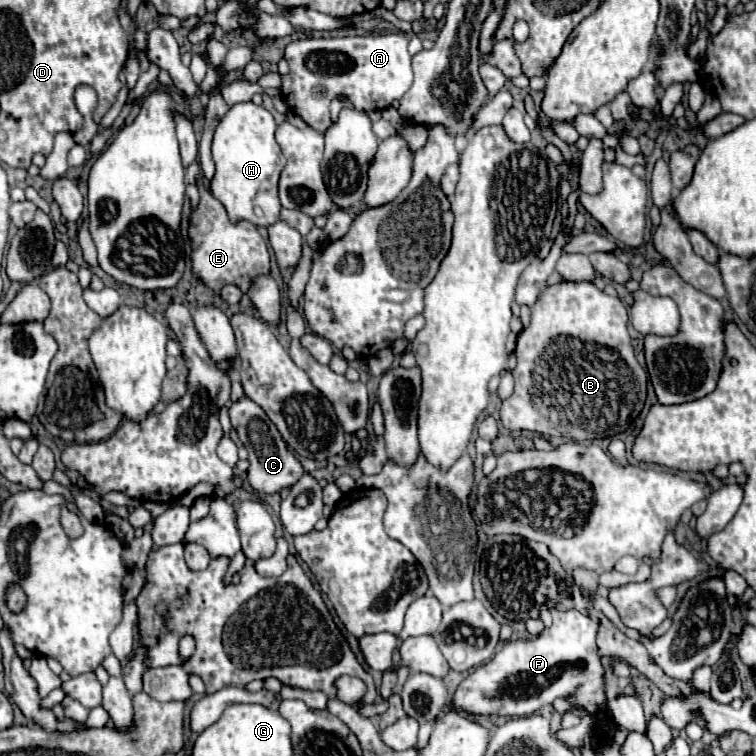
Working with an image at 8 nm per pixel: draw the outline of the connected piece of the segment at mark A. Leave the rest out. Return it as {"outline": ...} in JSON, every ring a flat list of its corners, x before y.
{"outline":[[403,32,377,34,377,36,345,36,345,38,305,38,287,44,285,60,289,62,289,74,281,76,281,92,289,110,301,116,313,130,325,134,329,128,329,104,331,100,345,96,357,110,385,110,393,100,403,98,403,94,413,84,411,54,407,52,407,36]]}

